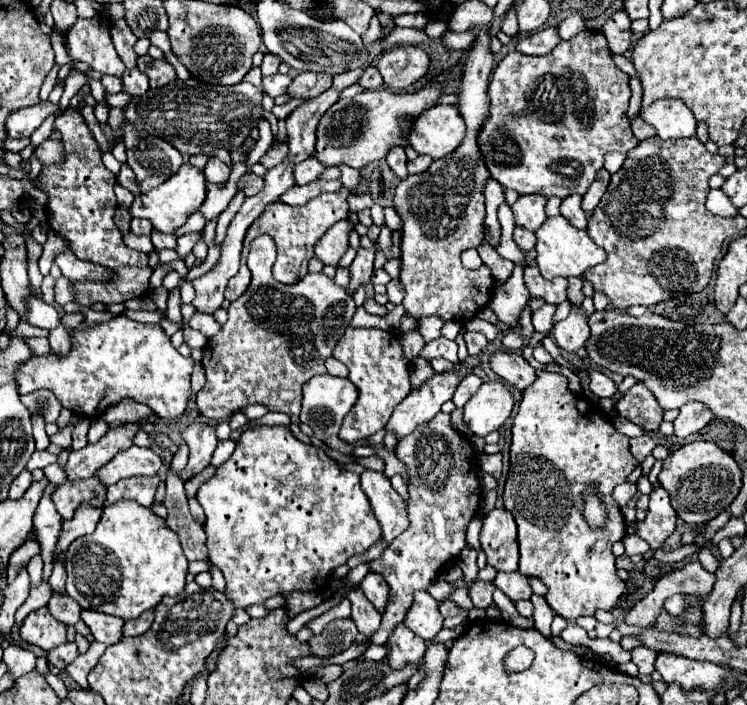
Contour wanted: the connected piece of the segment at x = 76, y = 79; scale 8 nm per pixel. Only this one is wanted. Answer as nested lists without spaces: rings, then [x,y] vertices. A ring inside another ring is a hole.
[[[75,69],[70,71],[66,78],[64,92],[59,102],[61,110],[66,110],[70,106],[71,98],[85,84],[87,84],[87,78],[83,73]]]

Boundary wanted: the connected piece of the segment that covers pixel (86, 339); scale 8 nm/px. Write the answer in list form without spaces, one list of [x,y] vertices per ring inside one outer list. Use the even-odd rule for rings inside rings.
[[[115,315],[111,323],[91,329],[85,323],[79,325],[73,331],[73,349],[65,359],[55,353],[31,357],[13,375],[17,377],[15,383],[21,395],[35,389],[49,389],[63,407],[77,415],[99,417],[109,405],[131,397],[149,405],[161,419],[171,421],[183,415],[187,407],[191,397],[191,371],[193,359],[173,349],[161,325],[137,323],[125,315]]]

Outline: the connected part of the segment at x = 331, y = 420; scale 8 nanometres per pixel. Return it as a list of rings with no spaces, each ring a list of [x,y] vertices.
[[[327,373],[315,375],[311,377],[311,381],[303,385],[303,405],[301,405],[299,419],[301,423],[307,423],[313,429],[315,437],[321,439],[325,445],[329,445],[331,449],[337,449],[343,455],[353,455],[355,445],[347,445],[339,439],[339,427],[355,401],[357,401],[357,387],[349,383],[349,379],[339,379]]]

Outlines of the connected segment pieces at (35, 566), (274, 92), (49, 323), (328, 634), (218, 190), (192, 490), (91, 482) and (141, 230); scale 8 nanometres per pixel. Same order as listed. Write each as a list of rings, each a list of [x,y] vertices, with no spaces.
[[[37,555],[37,559],[33,559],[27,565],[27,573],[29,573],[29,579],[31,579],[31,587],[35,587],[41,581],[41,569],[43,569],[43,559],[41,559],[41,555]]]
[[[277,73],[277,77],[263,77],[265,93],[271,95],[271,97],[277,97],[277,95],[285,93],[289,83],[291,83],[291,77],[289,75],[281,75],[281,73]]]
[[[31,293],[31,303],[29,303],[29,311],[25,315],[27,323],[41,327],[41,329],[55,329],[61,325],[61,317],[57,313],[57,309],[53,305],[47,305],[45,301],[39,301],[33,293]]]
[[[337,619],[331,621],[319,635],[313,635],[309,639],[311,653],[315,657],[331,657],[341,651],[345,651],[357,635],[357,627],[351,619]]]
[[[245,161],[243,163],[237,163],[231,169],[229,181],[225,181],[223,187],[213,185],[213,183],[207,183],[207,197],[205,197],[205,203],[201,205],[201,213],[203,213],[205,221],[217,219],[217,215],[229,205],[229,201],[237,193],[237,183],[239,183],[239,179],[243,175],[245,175]]]
[[[209,465],[209,467],[205,467],[201,473],[193,475],[191,479],[187,479],[187,481],[185,481],[185,491],[187,491],[187,497],[195,495],[195,493],[197,493],[197,489],[199,489],[199,485],[201,485],[203,481],[207,481],[209,477],[213,477],[213,473],[215,473],[215,467],[213,467],[213,465]]]
[[[75,479],[59,485],[51,497],[57,507],[57,513],[63,519],[71,519],[73,511],[81,503],[105,505],[105,493],[105,485],[101,485],[97,479]]]
[[[137,217],[131,219],[131,233],[133,235],[149,235],[151,229],[153,229],[153,225],[149,225],[149,221],[137,219]]]

